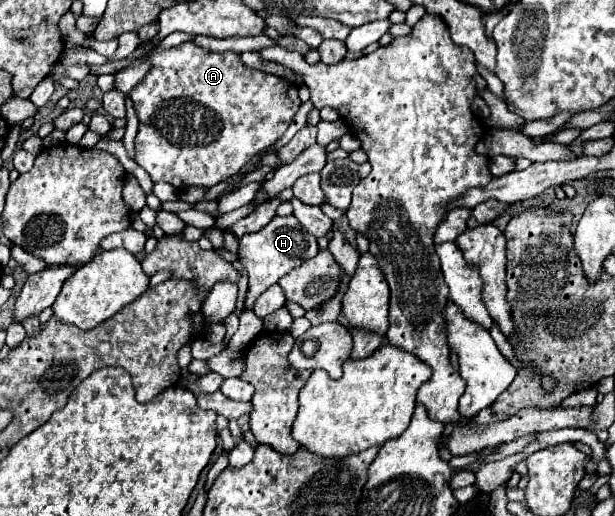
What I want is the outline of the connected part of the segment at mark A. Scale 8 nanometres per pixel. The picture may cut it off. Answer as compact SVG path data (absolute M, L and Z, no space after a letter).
M187 41L187 43L181 43L177 47L171 47L171 49L163 49L163 51L155 51L149 55L149 63L151 63L151 69L149 73L137 83L137 87L129 93L133 105L135 105L135 111L137 111L137 117L139 117L139 131L137 131L137 137L135 137L135 163L141 165L153 183L159 183L159 181L165 181L173 187L203 187L203 189L209 189L221 181L227 181L231 175L235 175L253 155L257 155L259 151L271 147L289 127L289 123L293 121L301 101L297 97L297 85L289 83L287 79L281 79L281 77L275 77L275 75L269 75L269 73L263 73L263 71L255 71L247 65L243 65L239 53L233 53L233 51L223 51L223 53L215 53L215 51L205 51L203 47Z

